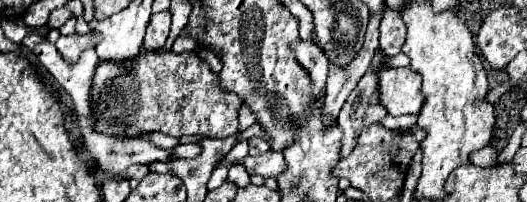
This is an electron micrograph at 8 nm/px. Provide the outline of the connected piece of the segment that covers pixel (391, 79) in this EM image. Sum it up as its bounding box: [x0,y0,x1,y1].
[380,67,424,115]

